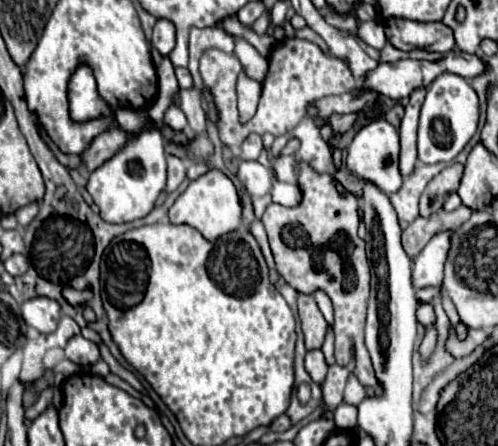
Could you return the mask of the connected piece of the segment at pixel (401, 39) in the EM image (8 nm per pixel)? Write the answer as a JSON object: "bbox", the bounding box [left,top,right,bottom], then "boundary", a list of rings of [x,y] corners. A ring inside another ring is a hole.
{"bbox":[386,19,456,53],"boundary":[[[390,19],[386,23],[388,41],[402,51],[438,51],[448,53],[456,47],[454,33],[441,21],[432,23],[414,23],[408,19]]]}

